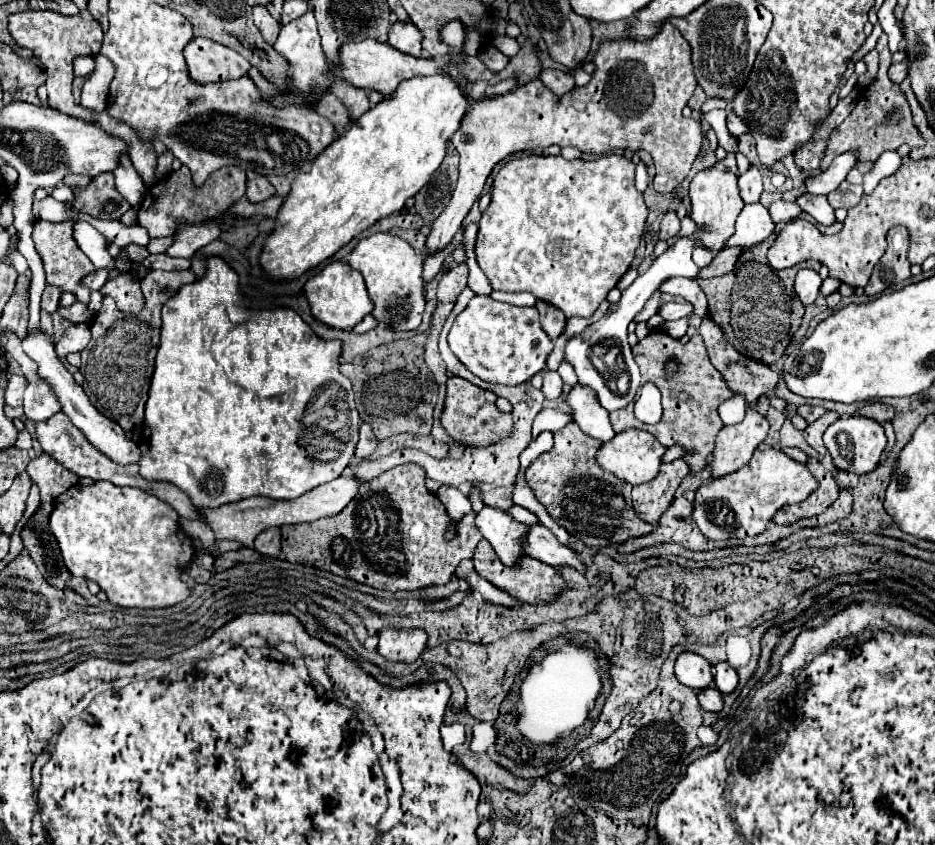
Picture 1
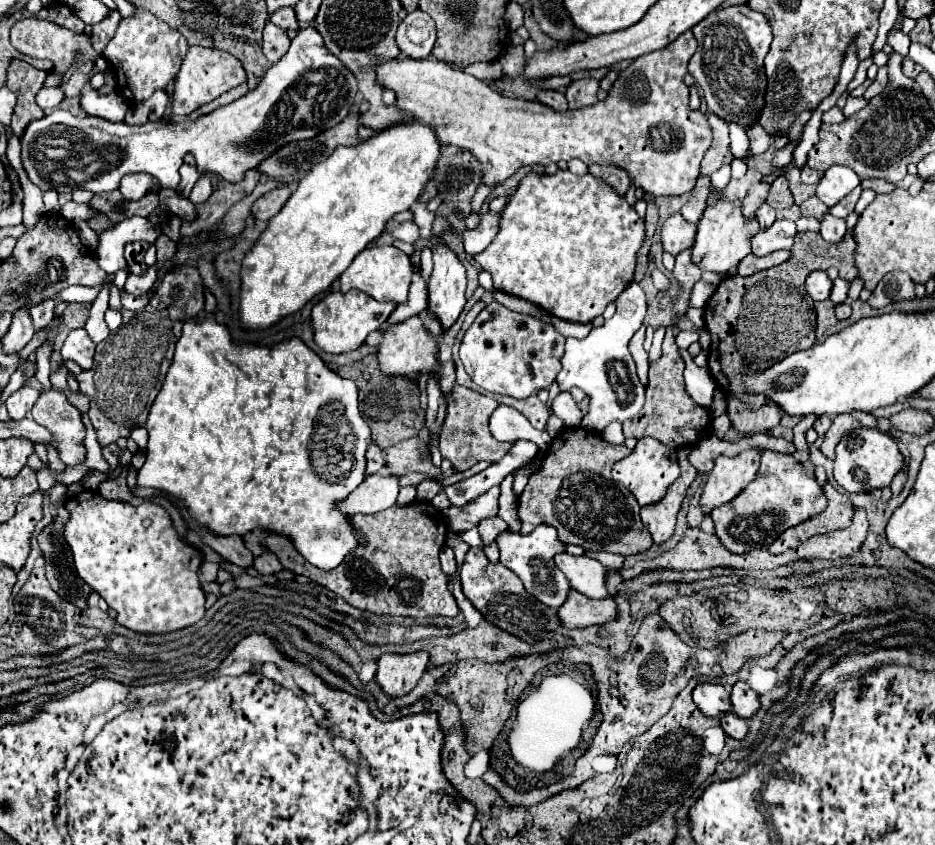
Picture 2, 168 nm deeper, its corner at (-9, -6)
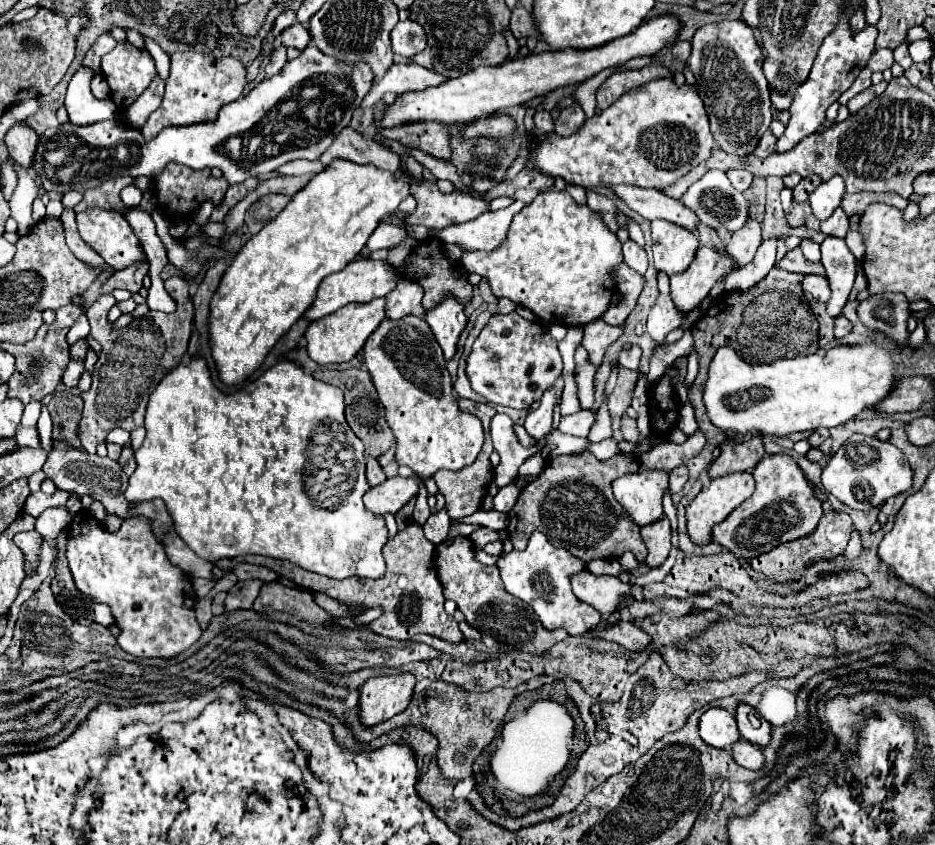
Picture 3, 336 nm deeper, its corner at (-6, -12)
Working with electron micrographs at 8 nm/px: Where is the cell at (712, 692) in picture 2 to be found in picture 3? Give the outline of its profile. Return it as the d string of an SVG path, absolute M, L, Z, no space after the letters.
M709 707L699 719L699 735L717 749L729 749L739 739L735 717L723 707Z

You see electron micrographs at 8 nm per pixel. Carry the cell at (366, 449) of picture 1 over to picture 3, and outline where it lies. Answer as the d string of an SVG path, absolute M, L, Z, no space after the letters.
M367 457L367 483L369 485L379 485L387 479L387 475L383 473L379 461L375 457Z

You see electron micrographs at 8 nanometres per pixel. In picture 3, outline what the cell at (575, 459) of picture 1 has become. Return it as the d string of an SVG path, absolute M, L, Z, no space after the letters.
M587 451L549 459L543 473L521 489L521 495L513 507L515 515L509 515L507 519L507 533L513 547L523 551L531 533L539 529L547 535L553 547L563 547L583 561L617 559L631 551L637 561L643 563L647 557L647 547L639 535L639 525L627 517L625 509L619 505L611 491L611 483L617 477L637 469L639 459L633 453L617 453L607 461L599 461Z

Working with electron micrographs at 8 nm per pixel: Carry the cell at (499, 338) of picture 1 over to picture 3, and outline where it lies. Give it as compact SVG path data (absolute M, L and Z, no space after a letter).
M515 311L509 315L491 315L467 357L467 377L473 391L491 403L513 409L529 409L529 405L541 399L543 391L553 385L561 371L563 361L557 341L547 333L547 329L523 319Z

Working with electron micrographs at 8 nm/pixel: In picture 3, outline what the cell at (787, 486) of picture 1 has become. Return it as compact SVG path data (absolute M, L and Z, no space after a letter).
M785 453L765 455L753 469L753 477L757 483L755 493L729 513L725 521L713 527L713 541L739 559L753 559L761 553L769 553L769 549L781 543L809 535L823 515L821 501L793 457Z

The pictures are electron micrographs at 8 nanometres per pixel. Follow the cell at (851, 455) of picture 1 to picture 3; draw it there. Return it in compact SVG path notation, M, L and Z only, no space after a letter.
M853 435L837 449L837 453L833 453L831 461L823 469L821 483L841 503L863 511L907 491L911 487L911 475L913 471L907 463L907 457L895 445L869 435Z

